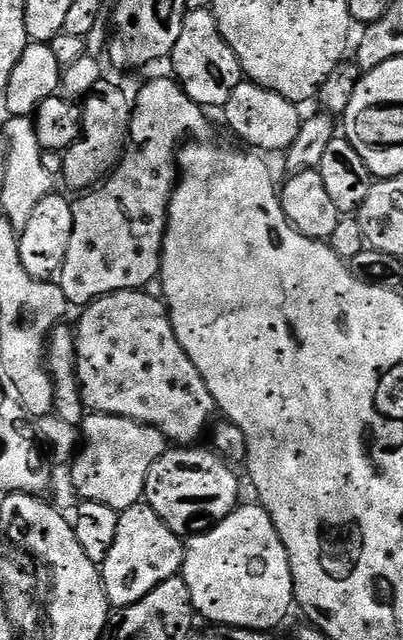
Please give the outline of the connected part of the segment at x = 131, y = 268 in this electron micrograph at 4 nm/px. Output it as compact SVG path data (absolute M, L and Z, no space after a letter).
M166 77L145 83L140 88L139 95L134 95L130 137L118 165L98 185L80 193L72 201L73 237L69 239L69 252L65 256L63 269L57 275L59 287L65 292L72 307L88 306L95 299L113 292L150 287L150 282L160 277L167 213L175 183L179 180L179 151L188 140L207 140L212 137L211 122L207 119L208 111L189 100L189 96L174 77Z

